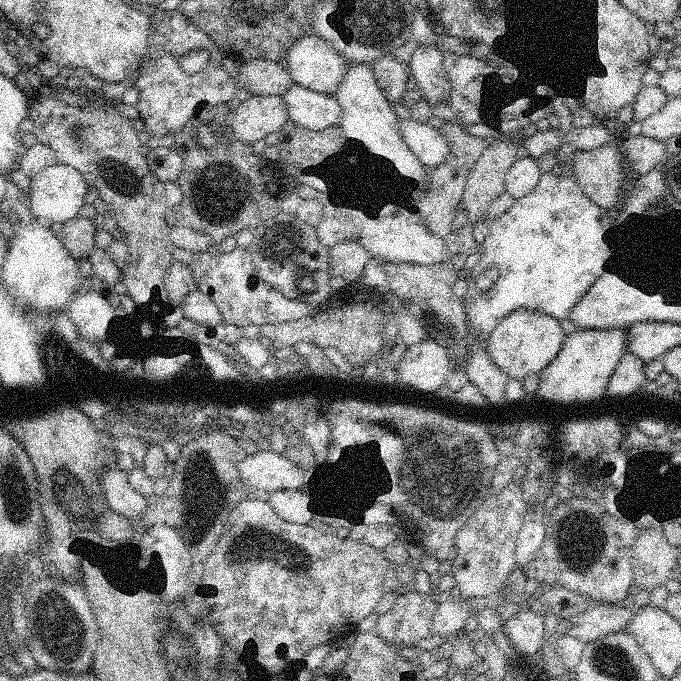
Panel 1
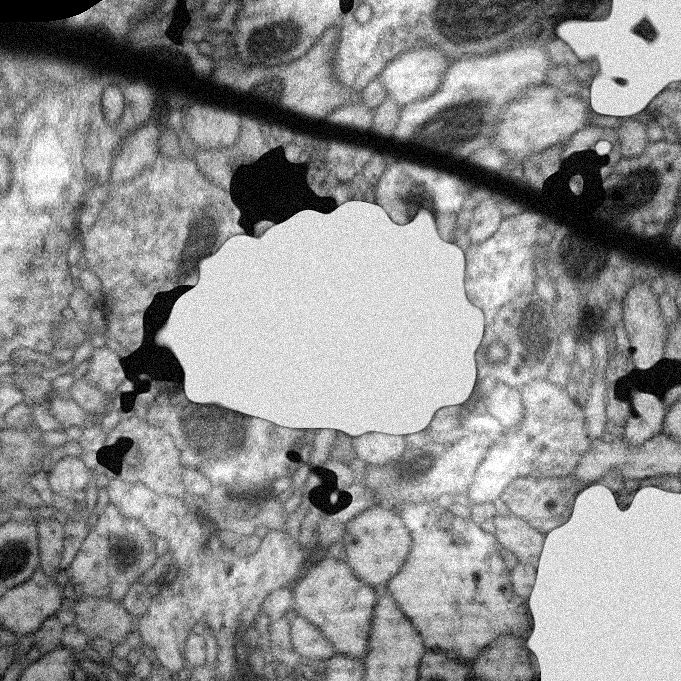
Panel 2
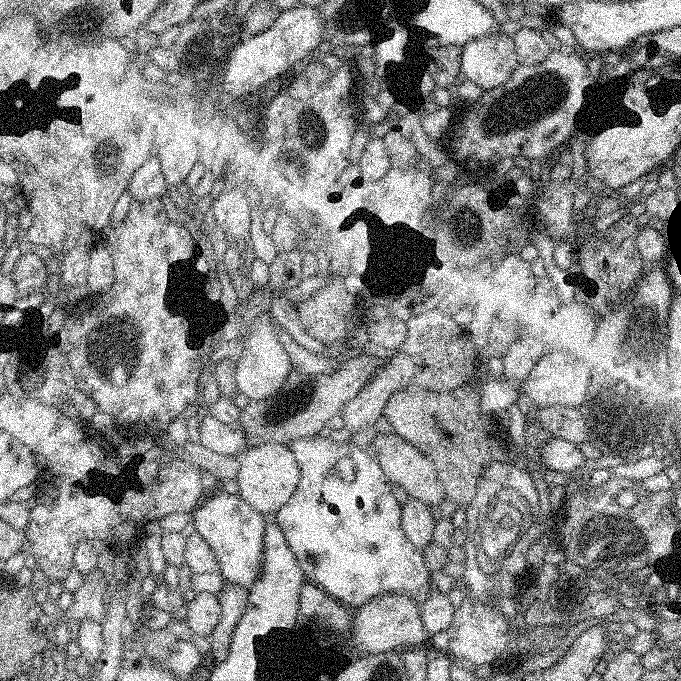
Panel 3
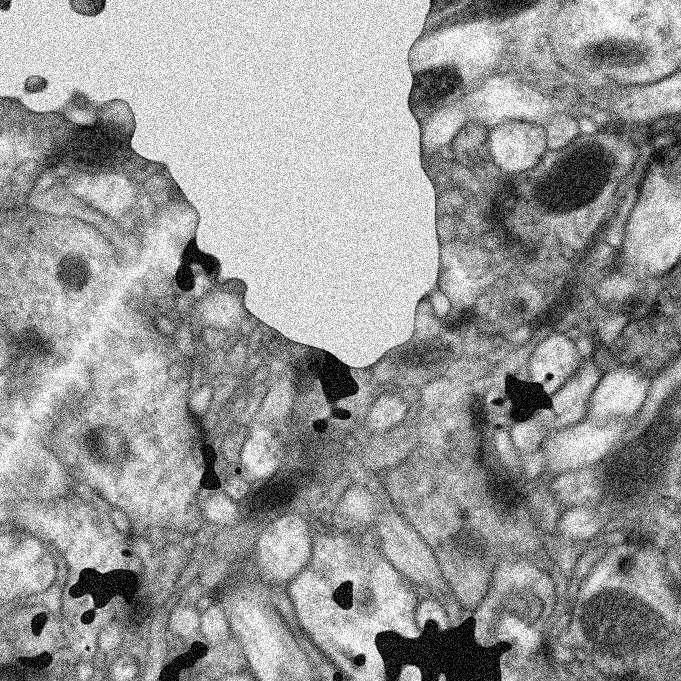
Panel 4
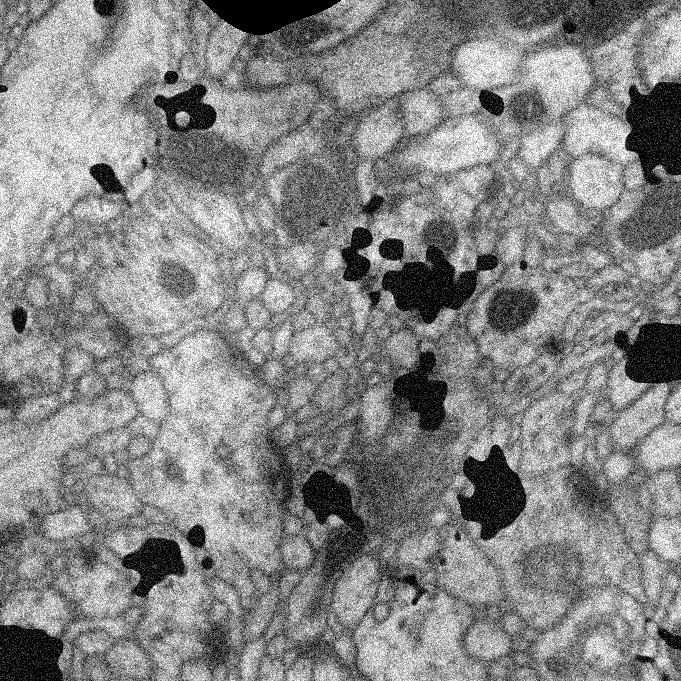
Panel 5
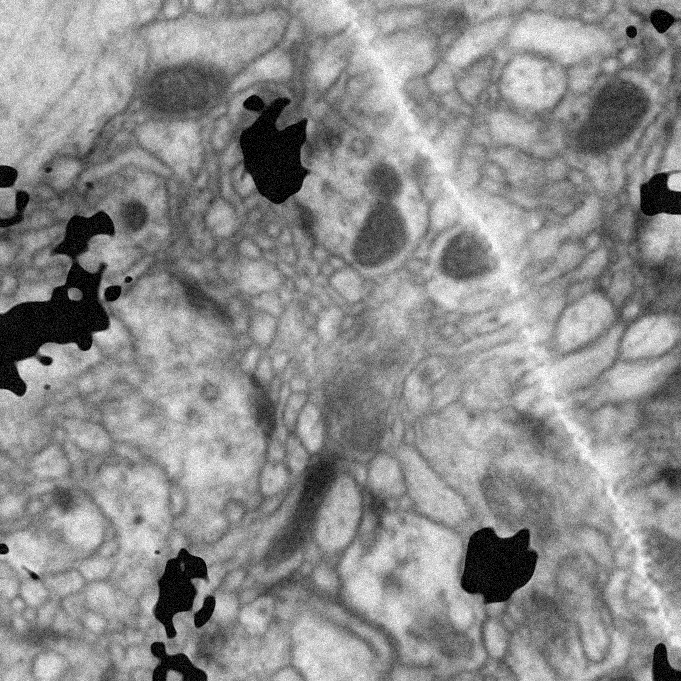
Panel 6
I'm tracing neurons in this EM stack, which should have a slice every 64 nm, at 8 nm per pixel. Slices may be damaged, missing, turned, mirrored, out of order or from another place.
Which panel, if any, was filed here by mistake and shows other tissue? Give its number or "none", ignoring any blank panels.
none

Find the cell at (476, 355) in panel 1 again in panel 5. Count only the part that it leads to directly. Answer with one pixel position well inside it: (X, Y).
(297, 553)

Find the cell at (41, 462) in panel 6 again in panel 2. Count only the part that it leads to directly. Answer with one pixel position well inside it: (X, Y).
(69, 478)

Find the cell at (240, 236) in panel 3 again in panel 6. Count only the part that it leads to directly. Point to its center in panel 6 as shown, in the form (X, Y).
(252, 276)

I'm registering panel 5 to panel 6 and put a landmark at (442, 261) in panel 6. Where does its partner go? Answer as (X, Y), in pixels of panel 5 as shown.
(491, 313)

